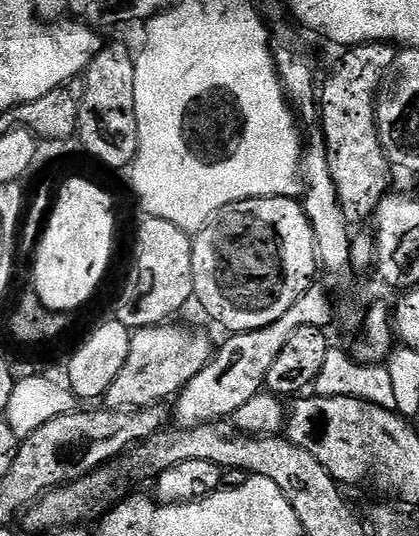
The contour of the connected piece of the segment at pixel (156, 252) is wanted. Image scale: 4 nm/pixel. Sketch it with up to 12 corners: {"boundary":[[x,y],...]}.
{"boundary":[[146,217],[114,319],[132,332],[194,301],[190,235]]}

